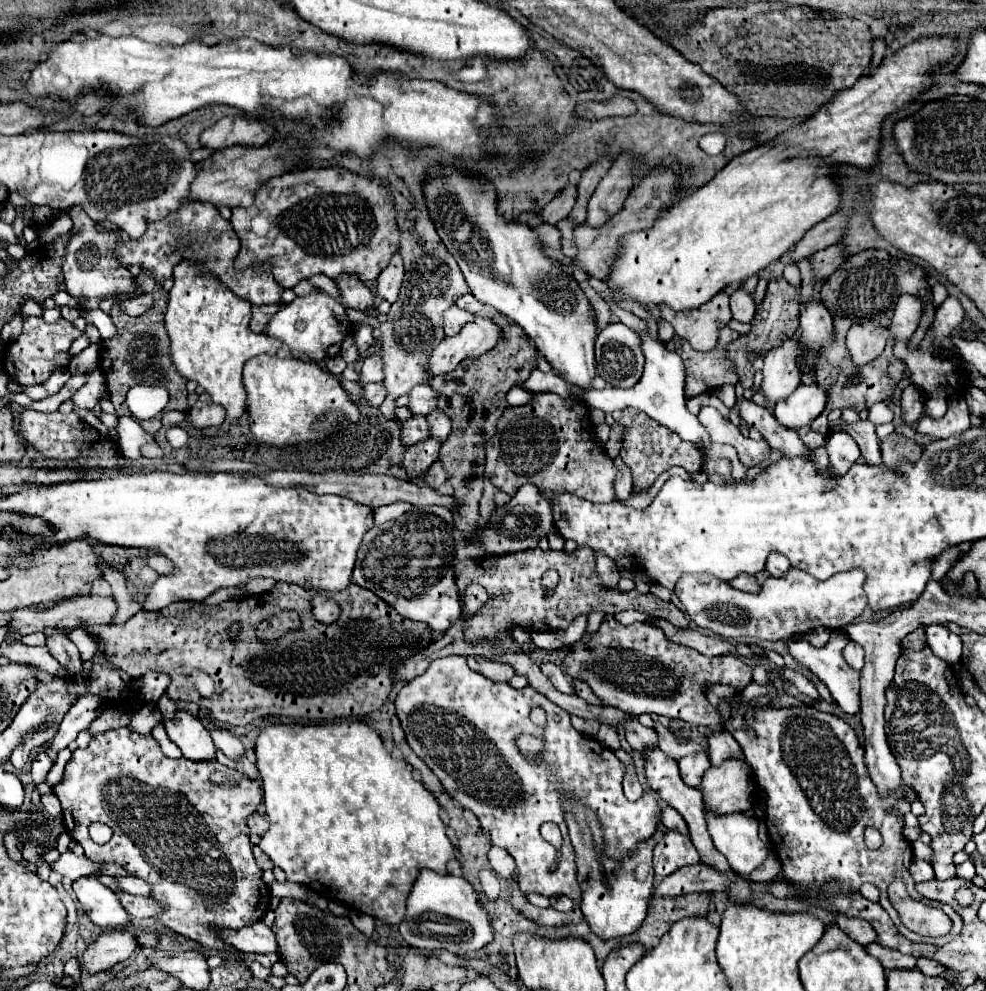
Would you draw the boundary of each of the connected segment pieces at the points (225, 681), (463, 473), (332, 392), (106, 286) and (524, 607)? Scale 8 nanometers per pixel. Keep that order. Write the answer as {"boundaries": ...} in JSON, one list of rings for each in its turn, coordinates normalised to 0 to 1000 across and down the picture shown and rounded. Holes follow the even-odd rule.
{"boundaries":[[[[281,588],[273,598],[253,600],[242,606],[232,604],[220,613],[206,613],[202,608],[182,606],[173,608],[161,617],[141,617],[137,623],[123,631],[86,631],[86,637],[98,643],[100,657],[109,663],[109,667],[127,677],[133,683],[143,683],[149,677],[161,677],[173,681],[175,689],[169,695],[169,701],[180,707],[196,707],[206,709],[202,705],[200,695],[192,681],[196,677],[206,677],[218,687],[220,699],[214,707],[210,707],[216,726],[232,732],[253,732],[255,728],[269,721],[291,721],[291,724],[309,724],[309,726],[340,726],[340,724],[356,724],[356,721],[372,721],[384,715],[397,693],[401,673],[407,671],[413,663],[429,657],[439,647],[439,637],[431,629],[423,629],[417,625],[405,623],[388,604],[380,598],[366,594],[364,590],[354,590],[350,596],[340,598],[340,604],[346,608],[346,625],[340,631],[326,631],[317,625],[313,617],[313,604],[317,598],[297,588]],[[283,615],[299,615],[305,623],[305,635],[291,639],[287,645],[277,649],[269,649],[259,645],[259,633],[265,625],[271,625]],[[236,629],[246,629],[244,647],[232,647],[232,633]]],[[[502,316],[498,320],[500,326],[508,330],[508,342],[506,346],[486,358],[486,360],[476,360],[466,366],[466,370],[457,378],[441,380],[437,382],[437,391],[447,395],[445,399],[445,413],[457,423],[459,433],[453,441],[453,445],[447,451],[447,467],[453,475],[453,483],[461,493],[461,502],[470,508],[466,516],[459,516],[461,532],[468,536],[470,546],[478,548],[480,538],[486,534],[486,504],[490,497],[490,473],[492,473],[492,453],[490,447],[502,439],[504,435],[504,425],[508,417],[514,411],[514,395],[522,388],[528,386],[539,378],[539,374],[545,370],[545,352],[532,338],[532,334],[516,324],[512,318]]],[[[281,358],[257,360],[248,366],[246,386],[251,395],[251,415],[255,437],[269,449],[297,449],[328,443],[364,425],[364,411],[346,391],[344,382],[322,366],[287,362]]],[[[72,209],[70,217],[74,221],[74,229],[76,229],[76,237],[72,239],[70,247],[68,247],[68,257],[66,257],[66,265],[64,265],[64,277],[66,277],[66,288],[68,288],[68,296],[74,298],[80,306],[84,308],[92,308],[92,310],[100,310],[100,304],[106,300],[123,300],[127,298],[129,302],[123,302],[123,312],[133,318],[133,320],[141,320],[149,314],[149,310],[155,310],[155,300],[153,298],[137,298],[137,280],[117,261],[115,253],[121,245],[121,237],[115,229],[104,227],[104,225],[96,225],[94,221],[90,221],[90,217],[82,211],[82,209]]],[[[585,552],[579,560],[573,556],[561,556],[561,554],[537,554],[537,556],[524,556],[516,560],[504,560],[504,562],[492,562],[492,564],[472,564],[461,570],[461,586],[466,596],[474,592],[480,584],[492,584],[492,594],[496,598],[496,606],[490,613],[490,617],[472,629],[472,646],[474,649],[488,649],[490,645],[496,649],[506,649],[502,643],[504,637],[518,637],[518,633],[526,631],[534,637],[567,637],[575,635],[577,629],[599,617],[610,619],[628,619],[634,615],[646,615],[654,617],[662,623],[670,623],[678,627],[681,631],[689,635],[697,635],[699,627],[697,623],[683,610],[674,608],[662,600],[650,600],[646,596],[632,598],[626,592],[616,594],[612,592],[605,574],[603,574],[603,560],[599,552]],[[555,574],[563,574],[569,580],[569,586],[561,600],[553,602],[549,594],[549,582]]]]}

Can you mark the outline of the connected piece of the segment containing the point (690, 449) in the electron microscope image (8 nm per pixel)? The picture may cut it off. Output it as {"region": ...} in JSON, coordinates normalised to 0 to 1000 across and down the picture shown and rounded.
{"region":[[[636,413],[632,417],[632,421],[628,423],[628,427],[634,431],[634,441],[632,441],[632,449],[630,449],[630,463],[642,475],[642,495],[644,497],[658,493],[664,487],[664,483],[683,469],[693,471],[699,477],[711,475],[713,455],[703,447],[695,447],[687,437],[681,437],[676,431],[672,431],[670,427],[664,427],[660,421],[652,419],[648,415]]]}

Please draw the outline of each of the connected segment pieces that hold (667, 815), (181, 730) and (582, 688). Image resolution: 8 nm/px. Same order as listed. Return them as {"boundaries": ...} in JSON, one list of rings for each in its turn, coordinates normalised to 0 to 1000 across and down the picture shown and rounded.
{"boundaries":[[[[674,814],[670,818],[670,830],[676,837],[685,837],[689,841],[697,841],[697,830],[693,830],[693,824],[683,816],[683,814]]],[[[180,715],[175,726],[165,728],[171,746],[186,758],[186,764],[194,768],[216,768],[218,752],[212,738],[206,734],[202,724],[192,717]]],[[[581,685],[581,693],[583,693],[583,699],[587,701],[587,703],[591,703],[595,709],[599,709],[599,711],[610,711],[610,705],[595,693],[595,689],[591,689],[589,685]]]]}

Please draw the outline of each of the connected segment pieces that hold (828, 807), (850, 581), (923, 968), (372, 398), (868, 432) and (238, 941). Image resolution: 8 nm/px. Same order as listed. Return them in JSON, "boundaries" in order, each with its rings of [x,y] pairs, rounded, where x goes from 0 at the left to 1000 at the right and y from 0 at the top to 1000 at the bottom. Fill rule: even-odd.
{"boundaries":[[[[731,689],[719,691],[715,699],[717,699],[717,707],[725,715],[729,713],[729,709],[733,705],[741,713],[741,721],[733,730],[733,734],[735,734],[735,738],[739,738],[749,748],[749,752],[754,756],[754,762],[756,762],[756,768],[762,772],[762,776],[764,776],[764,780],[768,784],[768,790],[774,796],[774,802],[776,802],[776,808],[778,808],[776,830],[778,830],[778,839],[780,839],[780,845],[782,845],[782,853],[784,853],[784,859],[790,863],[796,887],[802,893],[806,893],[812,901],[823,899],[825,903],[831,903],[831,899],[843,889],[851,891],[853,895],[861,893],[863,899],[869,899],[875,891],[885,891],[885,893],[889,893],[891,899],[898,899],[904,889],[914,887],[926,907],[930,907],[930,909],[934,909],[934,911],[938,911],[942,915],[956,917],[956,921],[967,931],[965,939],[958,946],[943,947],[927,941],[914,931],[910,919],[906,917],[906,913],[900,907],[900,901],[894,901],[891,911],[902,921],[904,929],[912,937],[914,943],[926,951],[958,954],[958,952],[962,952],[965,948],[969,948],[975,941],[977,929],[965,917],[965,913],[938,907],[928,897],[928,890],[922,881],[922,873],[926,869],[926,855],[914,841],[916,835],[918,835],[918,824],[914,820],[904,818],[904,814],[910,810],[912,802],[914,802],[914,806],[918,804],[918,794],[914,792],[912,798],[908,798],[902,806],[896,806],[891,802],[887,790],[881,784],[877,768],[875,768],[877,756],[873,754],[873,750],[869,746],[869,740],[867,740],[867,736],[863,732],[859,732],[853,724],[847,724],[843,719],[835,719],[835,717],[827,715],[825,711],[808,711],[808,713],[798,713],[798,715],[786,715],[782,711],[770,713],[764,707],[754,709],[749,705],[749,699],[743,693],[737,693],[737,691],[731,691]],[[758,713],[764,713],[764,717],[766,717],[764,719],[764,730],[762,730],[764,744],[762,744],[762,740],[758,740],[758,730],[756,730]],[[879,835],[887,835],[896,843],[896,855],[891,855],[889,859],[879,857],[879,853],[875,849],[875,839]]],[[[800,574],[794,582],[778,584],[774,588],[772,598],[754,598],[739,588],[727,584],[725,580],[693,580],[687,590],[685,590],[685,600],[691,604],[691,608],[697,615],[697,621],[703,625],[703,629],[711,635],[723,637],[725,641],[741,647],[752,647],[752,645],[776,645],[776,647],[796,647],[806,641],[820,639],[823,635],[829,633],[839,633],[843,637],[851,637],[857,631],[865,629],[873,619],[875,619],[875,586],[877,580],[875,576],[857,576],[841,582],[839,586],[829,586],[825,580],[810,576],[810,574]]],[[[934,966],[934,968],[930,970],[930,978],[932,978],[936,984],[956,984],[956,982],[960,980],[952,970],[940,968],[940,966]]],[[[384,384],[384,386],[372,386],[372,388],[368,391],[368,401],[362,403],[362,407],[364,407],[364,409],[384,411],[390,401],[392,401],[392,395],[390,395],[388,384]]],[[[855,423],[847,425],[847,435],[859,435],[871,449],[873,459],[881,469],[894,469],[894,453],[891,443],[887,439],[887,429],[883,425],[869,425],[869,427],[857,427]]],[[[257,931],[246,937],[220,937],[220,943],[234,956],[246,962],[281,962],[277,939],[269,931]]]]}

